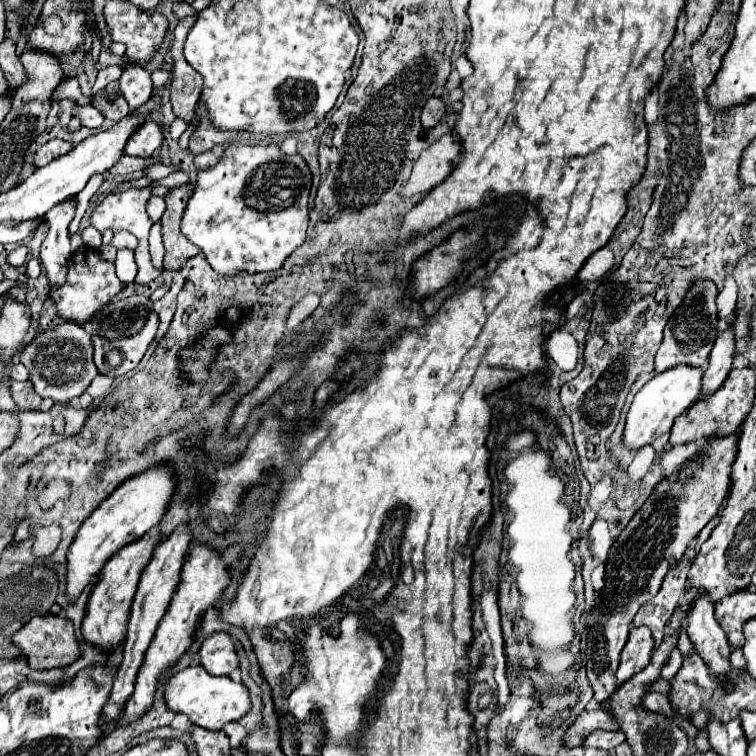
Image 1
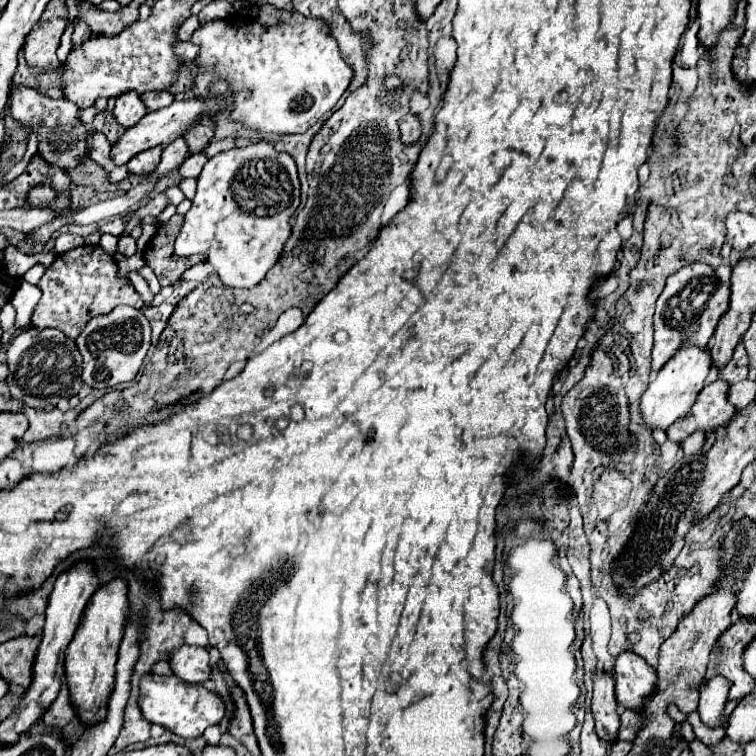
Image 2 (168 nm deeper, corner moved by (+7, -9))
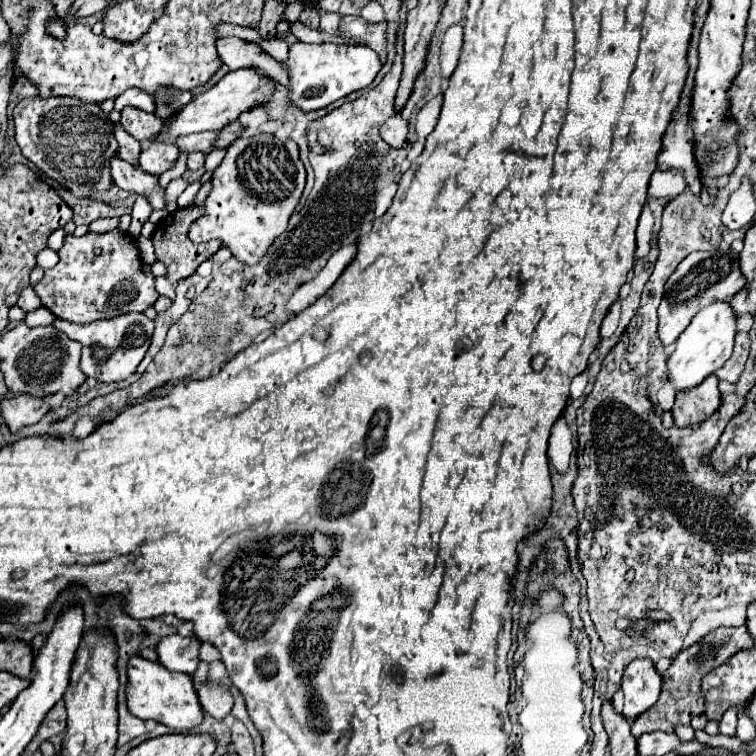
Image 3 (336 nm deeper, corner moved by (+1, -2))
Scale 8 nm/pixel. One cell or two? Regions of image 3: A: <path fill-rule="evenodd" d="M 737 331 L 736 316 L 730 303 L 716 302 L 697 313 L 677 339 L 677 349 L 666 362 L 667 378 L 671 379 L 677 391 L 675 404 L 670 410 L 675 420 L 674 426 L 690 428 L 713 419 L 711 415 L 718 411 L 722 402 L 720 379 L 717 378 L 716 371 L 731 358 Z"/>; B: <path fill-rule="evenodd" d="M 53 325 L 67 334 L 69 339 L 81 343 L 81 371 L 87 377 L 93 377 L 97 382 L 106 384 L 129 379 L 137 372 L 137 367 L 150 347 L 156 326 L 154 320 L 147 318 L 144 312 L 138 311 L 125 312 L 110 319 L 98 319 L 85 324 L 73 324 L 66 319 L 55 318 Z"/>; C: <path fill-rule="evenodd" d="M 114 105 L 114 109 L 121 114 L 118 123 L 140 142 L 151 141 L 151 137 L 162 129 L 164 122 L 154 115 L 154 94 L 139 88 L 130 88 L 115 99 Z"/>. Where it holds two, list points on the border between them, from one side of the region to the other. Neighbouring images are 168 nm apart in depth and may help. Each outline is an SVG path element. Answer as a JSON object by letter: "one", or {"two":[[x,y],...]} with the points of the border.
{"A":{"two":[[715,374],[711,374],[699,385],[677,394]]},"B":"one","C":{"two":[[120,112],[128,105],[136,105],[139,108],[153,112]]}}

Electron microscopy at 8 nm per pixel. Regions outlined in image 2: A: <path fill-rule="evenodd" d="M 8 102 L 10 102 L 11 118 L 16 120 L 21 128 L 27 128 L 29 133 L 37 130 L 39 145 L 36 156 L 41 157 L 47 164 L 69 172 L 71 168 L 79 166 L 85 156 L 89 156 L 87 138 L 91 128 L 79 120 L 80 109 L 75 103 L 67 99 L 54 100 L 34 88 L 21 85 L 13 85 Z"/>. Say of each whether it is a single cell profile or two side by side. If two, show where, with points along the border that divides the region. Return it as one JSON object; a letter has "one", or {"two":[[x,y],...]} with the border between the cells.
{"A":"one"}

